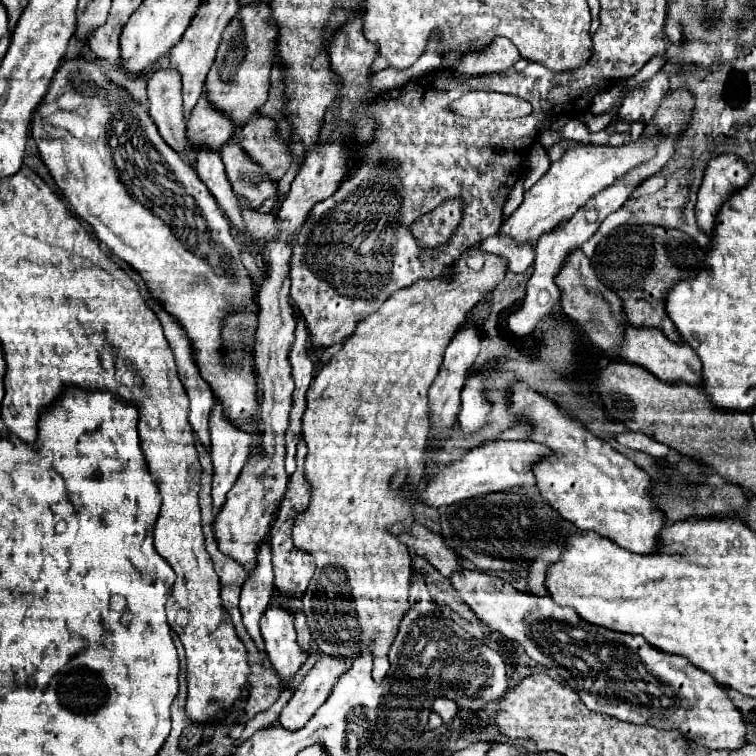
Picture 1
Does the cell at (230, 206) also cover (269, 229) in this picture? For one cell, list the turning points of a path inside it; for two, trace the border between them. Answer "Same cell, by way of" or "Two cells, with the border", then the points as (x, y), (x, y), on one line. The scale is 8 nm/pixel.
Two cells, with the border (238, 197), (238, 203), (240, 204), (240, 213), (242, 216), (242, 221), (244, 221), (244, 231), (246, 231), (248, 235), (252, 236), (253, 242)

